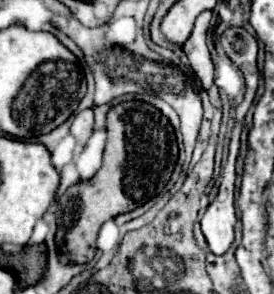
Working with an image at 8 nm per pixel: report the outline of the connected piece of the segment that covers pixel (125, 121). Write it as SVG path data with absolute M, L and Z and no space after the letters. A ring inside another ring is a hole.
M122 101L108 111L108 143L104 163L88 181L68 187L58 199L58 245L72 251L76 263L92 261L96 253L98 229L104 221L132 211L156 197L172 177L178 161L178 143L170 121L144 101Z

